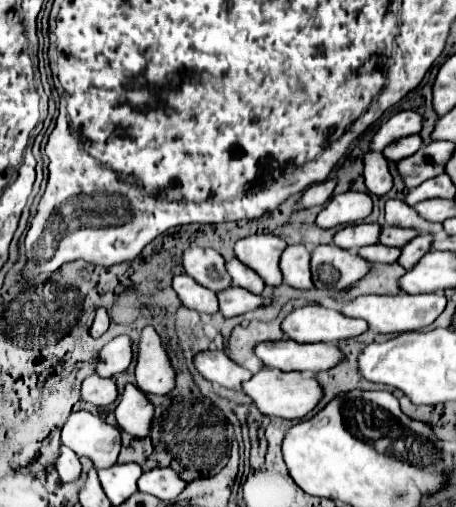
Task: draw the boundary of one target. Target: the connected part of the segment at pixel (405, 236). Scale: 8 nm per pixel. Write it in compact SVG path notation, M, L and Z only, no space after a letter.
M381 227L379 243L381 243L381 245L387 245L387 247L403 247L403 245L405 245L405 243L409 243L415 235L419 235L419 231L415 231L415 229Z

